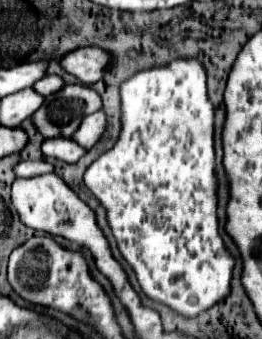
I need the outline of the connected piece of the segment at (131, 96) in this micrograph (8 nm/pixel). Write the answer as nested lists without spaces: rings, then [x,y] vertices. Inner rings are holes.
[[[176,57],[174,61],[162,65],[162,67],[144,67],[140,71],[136,71],[134,75],[130,75],[126,81],[122,81],[120,85],[120,111],[122,113],[136,113],[136,125],[138,127],[122,127],[120,135],[114,143],[114,147],[106,153],[102,153],[84,173],[84,181],[86,181],[86,189],[92,189],[92,193],[96,195],[98,203],[106,209],[106,221],[108,227],[112,231],[112,235],[116,237],[118,249],[122,253],[122,257],[126,259],[126,263],[132,267],[132,271],[136,273],[136,279],[140,283],[140,289],[154,301],[158,303],[166,303],[176,315],[184,317],[184,319],[194,319],[200,313],[208,311],[210,307],[222,303],[224,299],[230,297],[230,283],[232,283],[232,269],[236,265],[236,259],[232,257],[232,253],[226,249],[220,233],[218,233],[218,177],[216,177],[216,153],[214,153],[214,105],[208,97],[208,87],[206,87],[206,67],[200,59],[192,57],[192,59],[184,59],[184,57]]]

